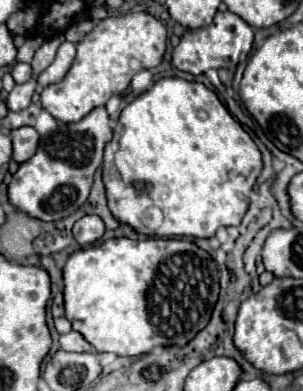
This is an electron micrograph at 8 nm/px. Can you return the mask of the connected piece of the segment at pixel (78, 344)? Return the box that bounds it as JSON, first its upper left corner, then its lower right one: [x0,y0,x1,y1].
[60,331,92,351]

